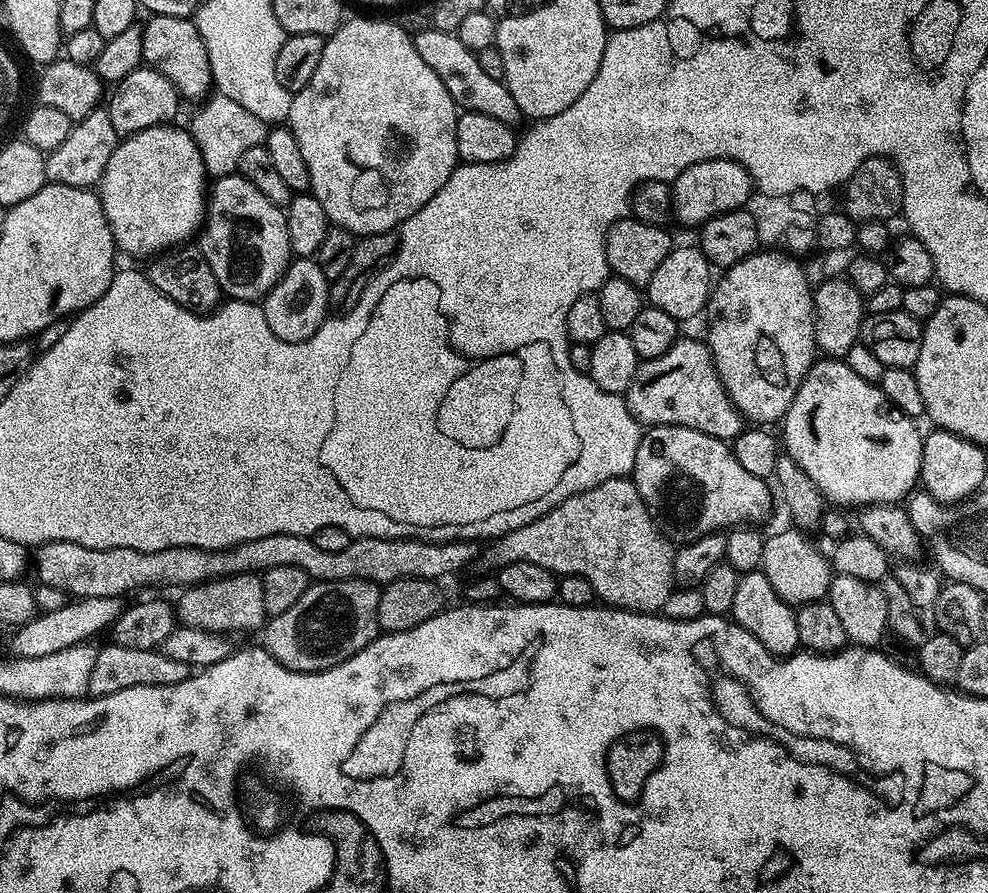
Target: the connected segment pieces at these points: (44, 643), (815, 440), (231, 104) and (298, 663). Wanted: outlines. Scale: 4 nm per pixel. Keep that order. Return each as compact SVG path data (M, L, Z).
M119 596L110 598L76 598L72 604L64 604L61 608L49 607L33 616L24 625L17 627L11 634L13 657L21 660L46 658L50 654L58 654L58 650L66 650L75 644L91 641L98 632L109 629L126 608L125 601Z
M820 358L809 368L794 402L783 416L782 448L809 475L824 500L833 500L833 505L896 504L917 487L920 478L924 436L916 424L913 417L888 400L879 383L860 378L843 359Z
M219 94L209 95L197 108L200 109L192 116L190 131L202 154L205 173L212 178L233 175L238 166L238 158L242 158L242 154L251 147L263 145L266 135L264 121L254 118L250 110L238 106L234 98L226 98Z
M368 580L309 583L306 594L302 594L286 614L267 621L262 646L278 663L295 672L321 672L338 666L381 635L378 626L380 589L381 585Z

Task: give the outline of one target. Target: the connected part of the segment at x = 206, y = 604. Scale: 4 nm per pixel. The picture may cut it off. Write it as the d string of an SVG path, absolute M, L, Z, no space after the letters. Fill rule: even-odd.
M255 572L205 580L202 584L183 589L179 596L180 601L175 601L174 608L178 613L179 623L189 628L237 634L236 632L252 632L256 627L259 629L266 620L262 602L262 582Z

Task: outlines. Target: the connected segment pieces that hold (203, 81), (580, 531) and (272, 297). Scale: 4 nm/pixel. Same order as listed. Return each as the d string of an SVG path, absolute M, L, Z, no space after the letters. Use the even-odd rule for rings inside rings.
M149 15L144 24L142 34L142 54L144 64L157 68L163 76L170 78L176 92L185 101L200 102L213 91L210 58L206 50L206 42L202 42L202 34L196 28L195 19L187 16Z
M615 476L613 480L602 482L582 494L566 498L566 502L554 506L545 516L539 516L526 526L518 526L489 544L492 545L484 560L492 570L502 569L510 562L534 562L534 566L542 566L557 577L581 576L590 582L590 586L594 586L597 597L605 605L627 608L630 612L659 613L666 598L670 598L677 587L674 578L676 548L673 541L662 531L653 509L644 503L635 484L623 476Z
M313 257L293 259L282 274L282 278L262 301L265 320L270 330L282 342L302 342L309 340L322 326L329 315L328 286L330 281L317 266Z

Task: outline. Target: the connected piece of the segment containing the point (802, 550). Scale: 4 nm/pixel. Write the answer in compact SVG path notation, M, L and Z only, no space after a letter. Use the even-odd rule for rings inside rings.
M793 526L785 533L774 534L764 541L760 568L766 578L770 578L774 594L778 594L778 598L793 606L812 604L816 600L825 599L834 575L829 557L820 553L819 546L811 538L811 535Z

